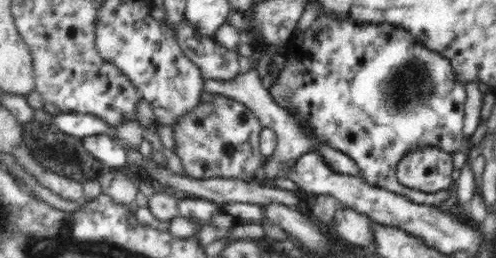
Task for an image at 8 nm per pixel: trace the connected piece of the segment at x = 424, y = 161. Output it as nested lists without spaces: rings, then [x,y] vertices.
[[[436,148],[418,150],[406,156],[397,167],[399,183],[408,189],[438,193],[453,188],[452,154]]]

